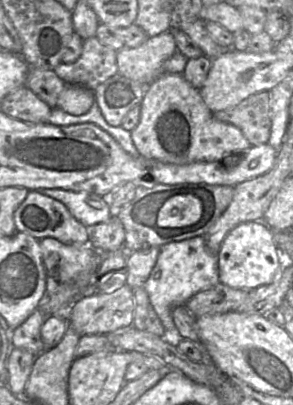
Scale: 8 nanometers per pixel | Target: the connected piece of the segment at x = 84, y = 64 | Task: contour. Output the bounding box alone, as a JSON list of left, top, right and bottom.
[53,37,118,91]

